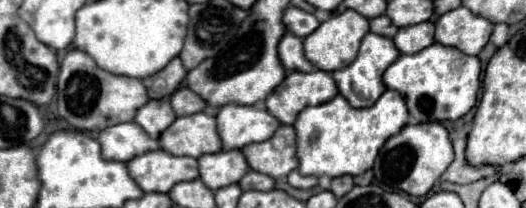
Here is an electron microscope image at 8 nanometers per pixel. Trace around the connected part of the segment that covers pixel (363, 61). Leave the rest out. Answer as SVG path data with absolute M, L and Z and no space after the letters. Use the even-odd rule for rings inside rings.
M365 34L365 38L361 40L361 48L357 58L341 70L335 70L331 76L339 88L339 94L343 94L347 98L347 102L353 108L365 108L365 106L373 106L373 102L377 102L377 98L387 90L385 84L381 82L381 74L385 72L385 66L389 66L389 62L395 62L399 56L399 50L393 46L391 38L379 36L379 34Z

